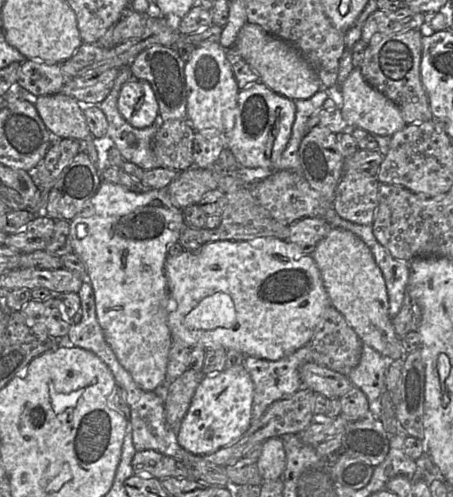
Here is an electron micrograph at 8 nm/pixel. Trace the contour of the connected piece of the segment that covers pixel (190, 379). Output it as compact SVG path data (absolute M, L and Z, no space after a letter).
M187 369L169 387L164 401L165 416L170 427L177 431L186 415L195 390L205 375L202 371Z

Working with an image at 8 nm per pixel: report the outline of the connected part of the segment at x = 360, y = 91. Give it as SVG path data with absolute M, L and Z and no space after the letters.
M353 67L341 86L341 94L343 97L342 115L349 126L362 128L373 135L392 136L407 125L398 107L365 81L360 67Z

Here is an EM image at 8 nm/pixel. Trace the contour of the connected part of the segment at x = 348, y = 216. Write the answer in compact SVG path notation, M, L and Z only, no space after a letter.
M369 171L344 173L336 189L333 207L343 219L360 225L372 225L379 206L377 176Z

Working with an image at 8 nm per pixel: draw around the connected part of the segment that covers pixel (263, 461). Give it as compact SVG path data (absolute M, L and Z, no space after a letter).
M272 437L262 442L260 456L256 460L263 481L282 478L286 468L286 454L280 437Z

